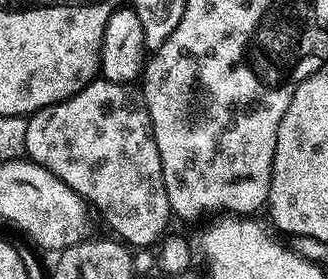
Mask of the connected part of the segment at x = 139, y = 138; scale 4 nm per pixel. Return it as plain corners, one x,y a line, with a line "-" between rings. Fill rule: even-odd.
96,78
91,83
85,85
77,94
73,94
68,100
62,100
56,104
45,106
41,110
31,113
27,117
27,129
25,130
25,146
27,147
26,155
35,163
41,165
45,170
49,170
57,178
69,186
81,199
87,201
88,205
112,228
114,235
118,237
122,243
130,246
132,249
147,248
155,239
158,241
164,235
163,231
167,228
167,223
173,220
173,213
169,206
169,194
165,194
165,178
161,170
161,154
157,154
157,142
153,138
153,130
151,129
151,119
149,118
149,110
147,103
143,101
142,95
138,91
134,92
131,84
118,84
117,82
109,82
102,78

